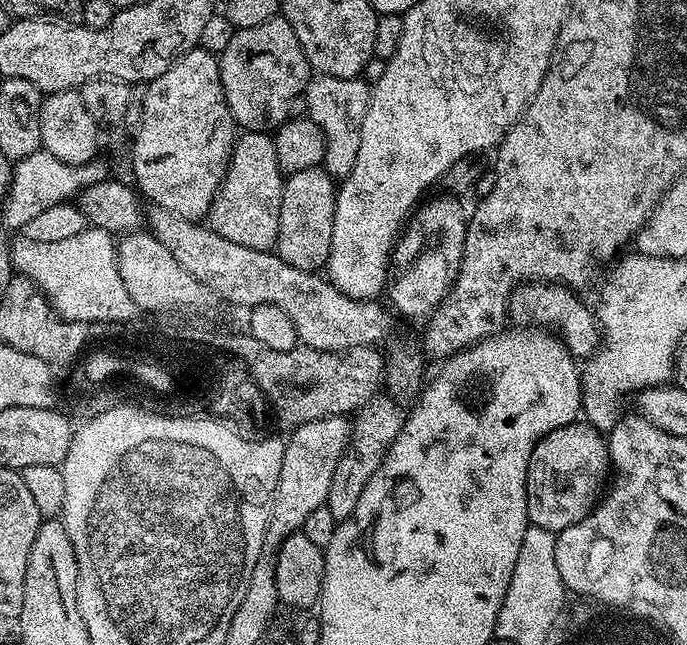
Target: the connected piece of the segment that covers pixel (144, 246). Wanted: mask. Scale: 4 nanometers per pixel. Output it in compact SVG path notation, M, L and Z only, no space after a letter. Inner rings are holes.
M137 230L127 233L121 240L116 248L118 270L120 278L126 280L126 292L130 292L136 302L146 306L149 312L188 302L189 290L197 284L156 236L146 230Z

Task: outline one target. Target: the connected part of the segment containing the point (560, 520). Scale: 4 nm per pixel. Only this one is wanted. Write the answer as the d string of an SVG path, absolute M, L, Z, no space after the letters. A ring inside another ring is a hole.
M587 418L570 422L566 430L546 438L528 467L527 527L555 534L594 518L604 508L613 487L612 464L614 468L611 435Z

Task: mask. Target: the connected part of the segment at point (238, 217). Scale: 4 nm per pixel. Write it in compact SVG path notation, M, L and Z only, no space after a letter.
M258 132L258 150L254 154L258 158L250 158L248 150L248 180L228 180L222 177L208 208L206 223L222 238L236 242L244 249L269 251L274 246L278 234L278 218L282 206L282 194L286 183L284 174L280 171L277 160L275 139L267 133Z

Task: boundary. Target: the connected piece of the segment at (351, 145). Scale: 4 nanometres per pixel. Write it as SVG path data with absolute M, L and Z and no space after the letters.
M316 74L309 79L308 87L302 93L302 100L308 103L307 119L313 120L324 132L326 154L322 167L333 178L346 177L354 166L361 141L359 132L367 112L369 91L369 85L360 78L351 80Z

